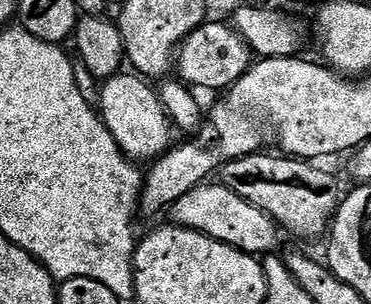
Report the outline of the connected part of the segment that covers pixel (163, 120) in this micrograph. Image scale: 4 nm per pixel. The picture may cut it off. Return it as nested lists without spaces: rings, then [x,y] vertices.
[[[119,72],[101,83],[100,117],[127,158],[149,163],[170,149],[172,123],[160,104],[157,89],[137,73],[126,73]]]

